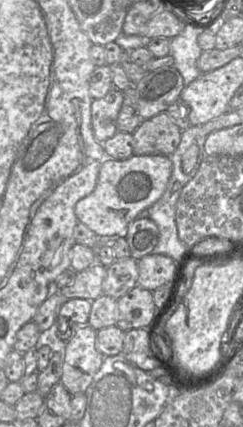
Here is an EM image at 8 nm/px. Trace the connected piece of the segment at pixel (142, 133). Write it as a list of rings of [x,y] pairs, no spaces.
[[[167,112],[142,121],[133,133],[135,155],[170,156],[179,146],[182,130]]]

